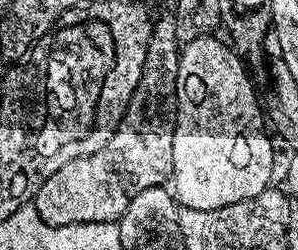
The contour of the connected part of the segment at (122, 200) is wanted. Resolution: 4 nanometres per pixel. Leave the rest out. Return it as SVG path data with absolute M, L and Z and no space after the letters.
M173 18L158 19L146 50L142 80L110 144L91 155L56 169L34 194L32 206L48 225L67 227L73 223L113 223L140 193L171 182L172 141L178 123L178 56L180 44Z

